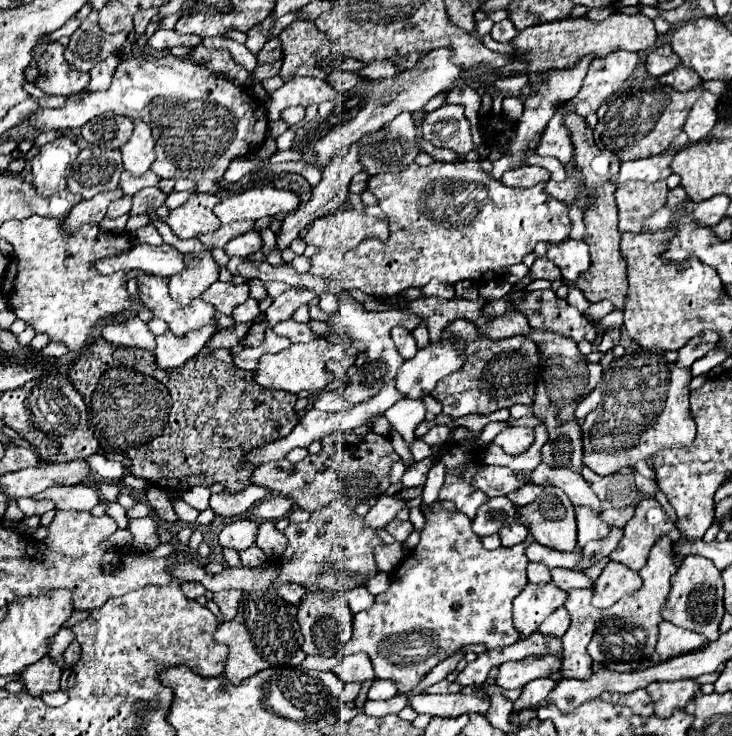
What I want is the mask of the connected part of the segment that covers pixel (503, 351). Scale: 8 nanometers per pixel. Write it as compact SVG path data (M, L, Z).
M455 320L443 330L443 336L465 340L467 348L467 362L455 374L439 380L435 390L431 392L443 404L443 414L451 416L453 420L467 416L467 414L485 414L489 416L495 410L511 408L513 404L533 404L535 396L535 380L537 380L537 366L539 366L539 352L537 346L525 336L513 336L505 340L489 340L481 336L473 322L469 320Z

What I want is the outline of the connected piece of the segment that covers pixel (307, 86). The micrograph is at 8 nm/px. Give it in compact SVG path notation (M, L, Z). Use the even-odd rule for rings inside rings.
M293 78L271 94L269 104L267 104L267 116L269 116L269 120L277 120L279 114L287 106L307 108L311 104L321 104L325 100L333 100L335 96L337 96L335 88L325 80Z

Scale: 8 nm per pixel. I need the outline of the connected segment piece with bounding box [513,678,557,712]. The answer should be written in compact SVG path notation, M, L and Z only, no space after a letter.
M551 678L531 680L531 684L525 684L521 690L521 696L513 702L513 712L525 710L525 708L537 708L547 698L547 694L555 688L555 684L557 682Z

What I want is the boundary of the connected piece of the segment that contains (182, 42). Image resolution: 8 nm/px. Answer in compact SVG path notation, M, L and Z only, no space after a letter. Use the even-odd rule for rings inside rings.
M159 28L149 40L147 44L157 50L157 52L165 52L165 50L171 50L175 46L199 46L203 42L201 36L195 36L195 34L179 34L177 30L167 30L167 28Z

